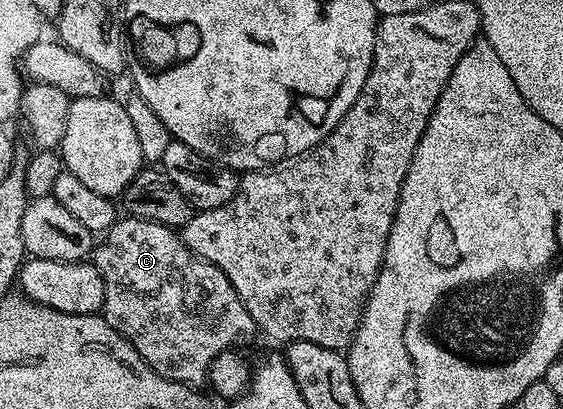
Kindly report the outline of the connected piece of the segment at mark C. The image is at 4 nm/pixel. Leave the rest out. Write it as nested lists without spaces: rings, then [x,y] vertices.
[[[124,215],[112,224],[112,228],[107,233],[103,234],[102,241],[104,241],[104,245],[97,244],[90,257],[91,264],[95,265],[97,271],[102,275],[104,284],[102,315],[108,320],[110,327],[114,327],[114,331],[121,333],[132,344],[134,351],[138,351],[138,355],[142,355],[142,359],[147,365],[163,380],[182,383],[186,387],[203,386],[208,379],[208,364],[220,353],[229,352],[236,347],[239,341],[244,341],[251,333],[257,332],[254,319],[250,319],[250,311],[246,311],[242,299],[238,299],[238,291],[234,291],[230,279],[226,279],[224,272],[218,267],[214,267],[214,263],[202,260],[197,253],[191,253],[184,245],[183,236],[173,226]]]

